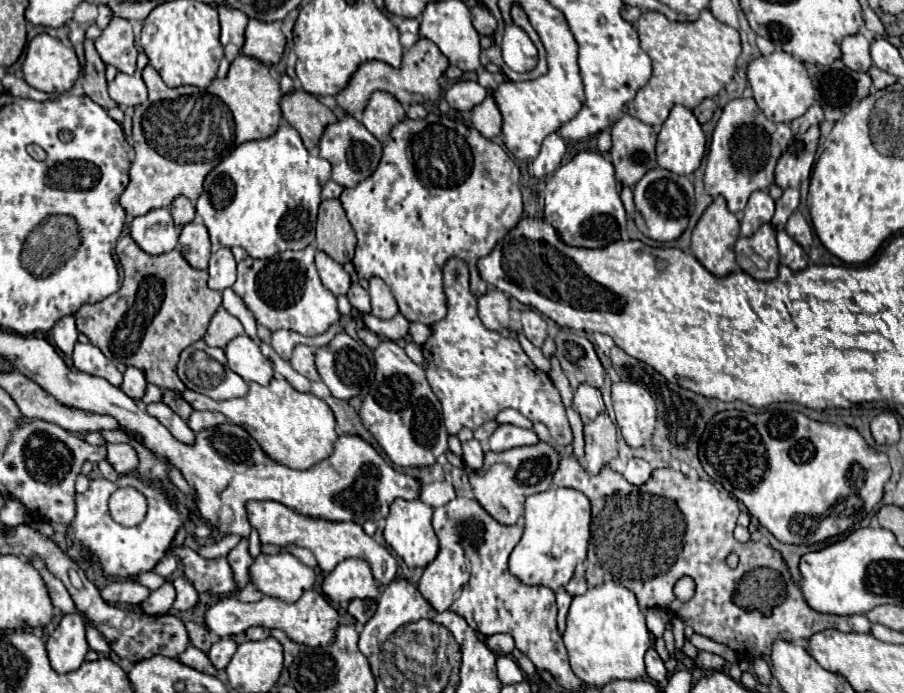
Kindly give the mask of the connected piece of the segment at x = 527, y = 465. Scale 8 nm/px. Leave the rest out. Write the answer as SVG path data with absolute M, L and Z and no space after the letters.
M546 442L510 448L500 454L486 452L484 468L480 472L470 472L470 484L476 500L500 524L516 524L524 514L526 496L544 492L552 486L552 478L558 470L558 454L560 452Z

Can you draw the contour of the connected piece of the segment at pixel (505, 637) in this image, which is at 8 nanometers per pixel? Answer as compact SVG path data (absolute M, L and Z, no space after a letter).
M496 634L486 638L486 644L498 654L498 656L510 656L514 652L514 638L510 634Z

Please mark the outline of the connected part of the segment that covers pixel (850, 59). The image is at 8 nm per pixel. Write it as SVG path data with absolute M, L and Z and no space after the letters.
M854 34L854 36L846 36L840 44L842 48L842 62L856 70L856 72L868 72L868 68L872 66L872 58L870 58L870 42L862 36L862 34Z

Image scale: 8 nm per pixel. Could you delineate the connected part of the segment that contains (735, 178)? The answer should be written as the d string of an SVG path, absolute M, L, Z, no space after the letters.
M754 98L730 100L714 128L704 186L710 196L724 196L730 212L744 210L748 198L756 190L768 190L774 182L774 168L784 148L792 140L792 130L788 124L776 124L764 116Z

